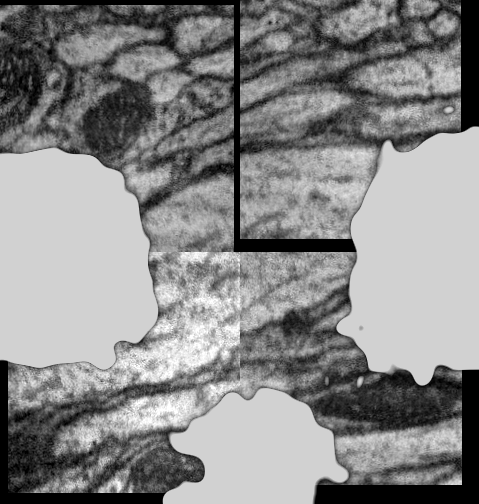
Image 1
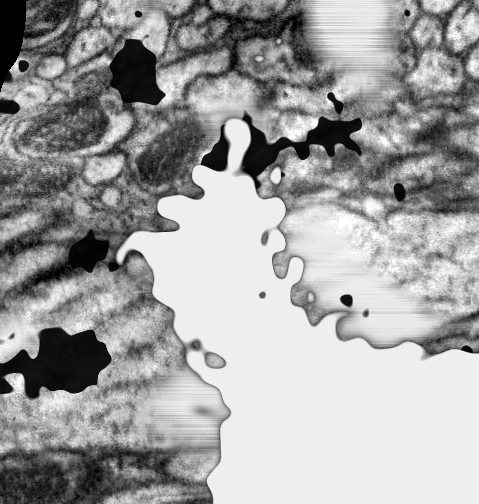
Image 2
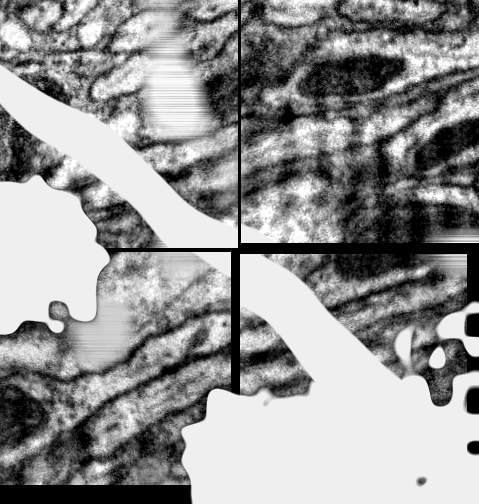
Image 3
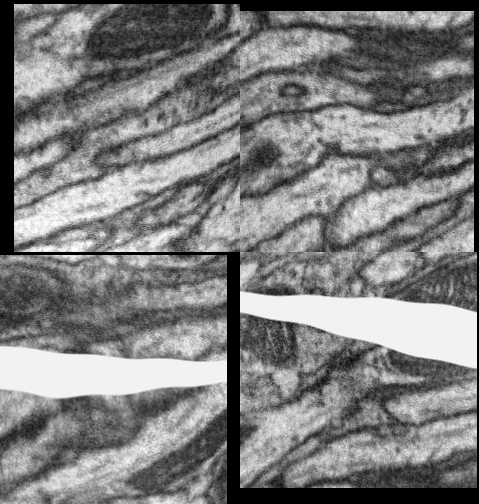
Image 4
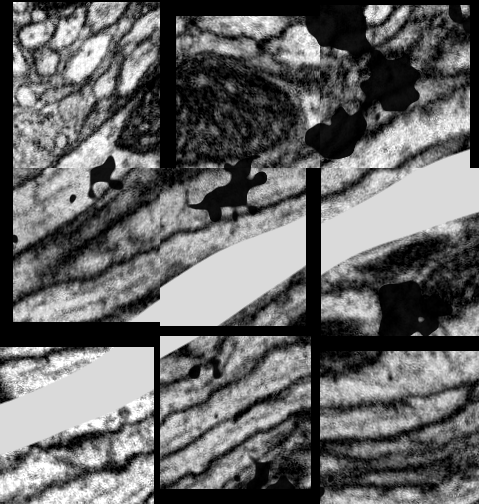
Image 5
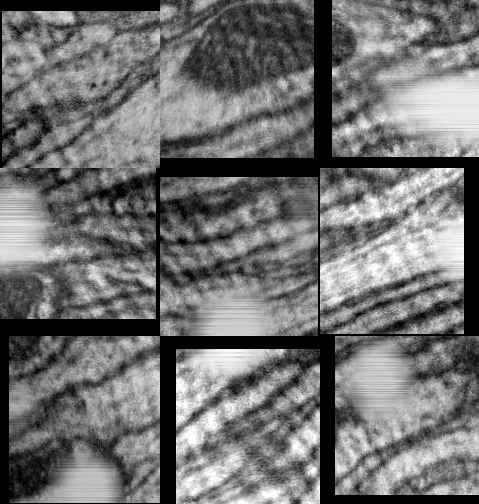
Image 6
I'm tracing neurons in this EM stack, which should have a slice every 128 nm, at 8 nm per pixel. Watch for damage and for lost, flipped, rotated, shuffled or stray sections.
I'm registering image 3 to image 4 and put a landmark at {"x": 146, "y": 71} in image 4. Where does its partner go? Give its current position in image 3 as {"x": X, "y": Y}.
{"x": 379, "y": 296}

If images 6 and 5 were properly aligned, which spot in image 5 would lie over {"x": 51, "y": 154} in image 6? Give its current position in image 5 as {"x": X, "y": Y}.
{"x": 21, "y": 189}

